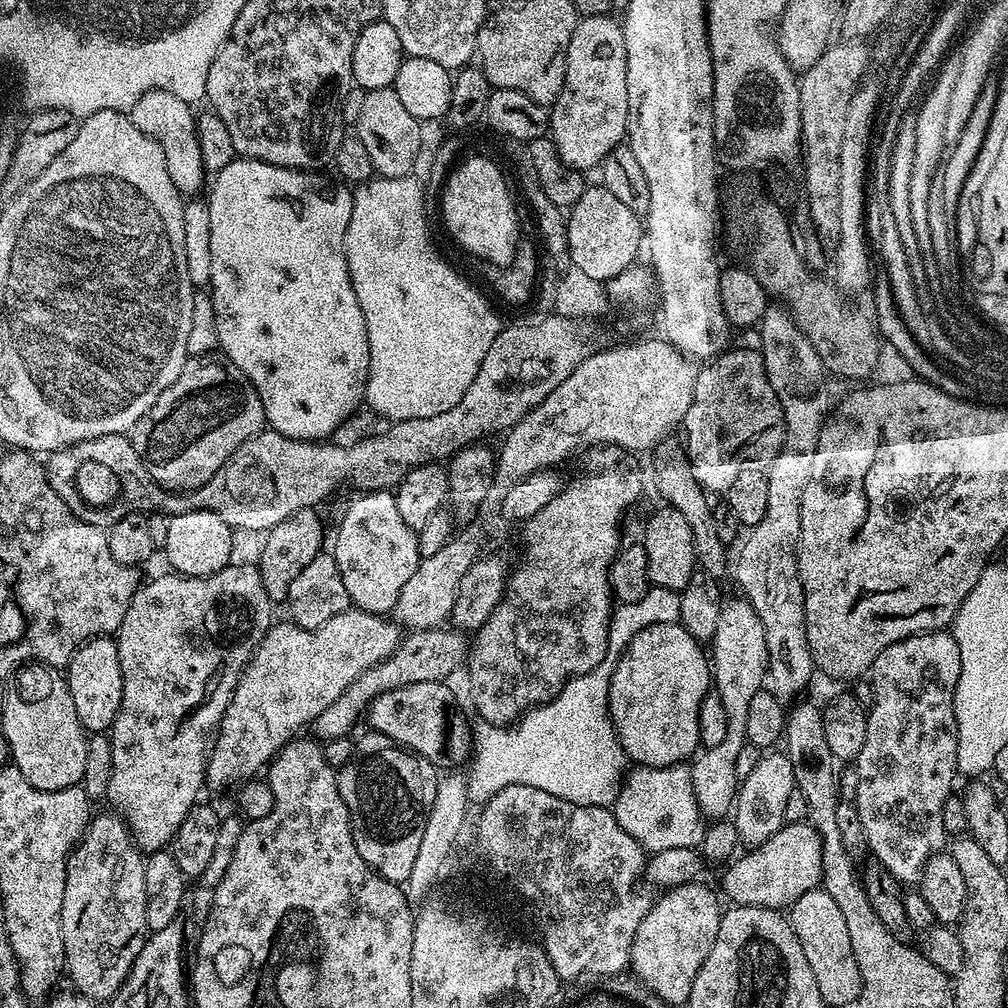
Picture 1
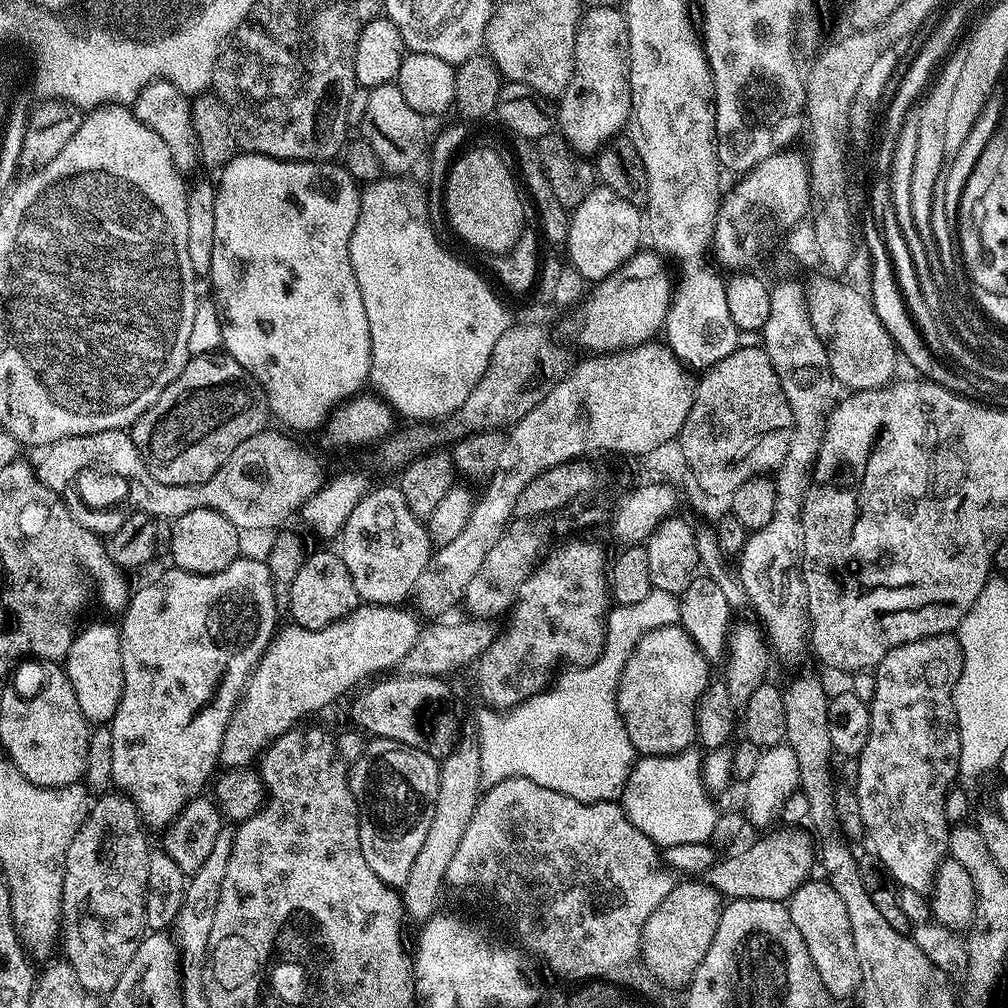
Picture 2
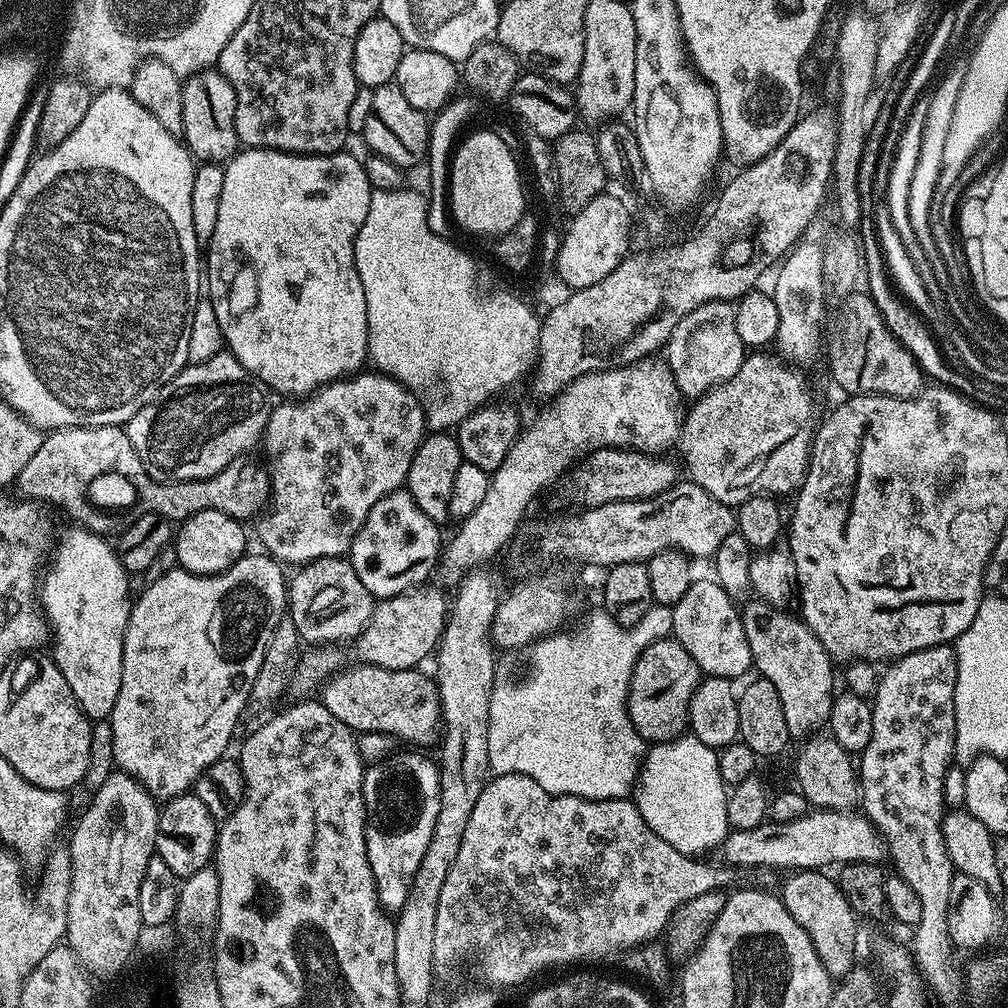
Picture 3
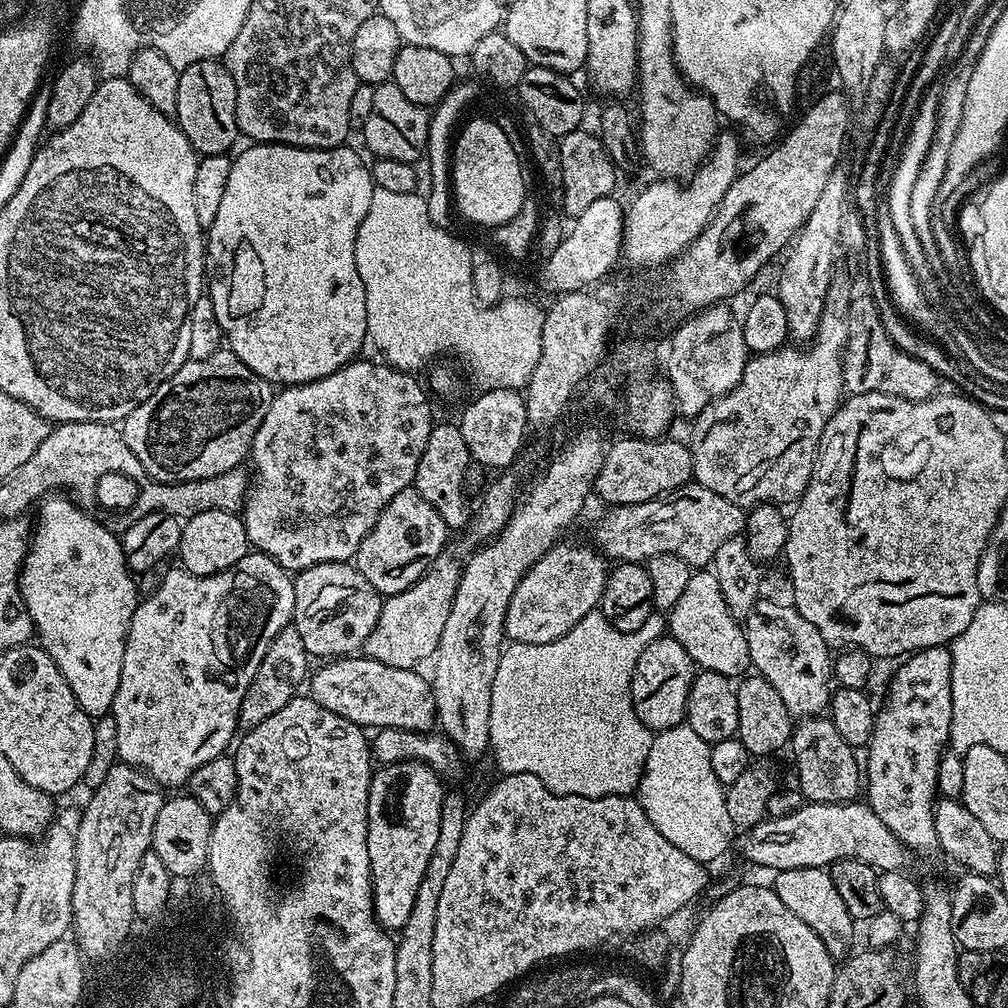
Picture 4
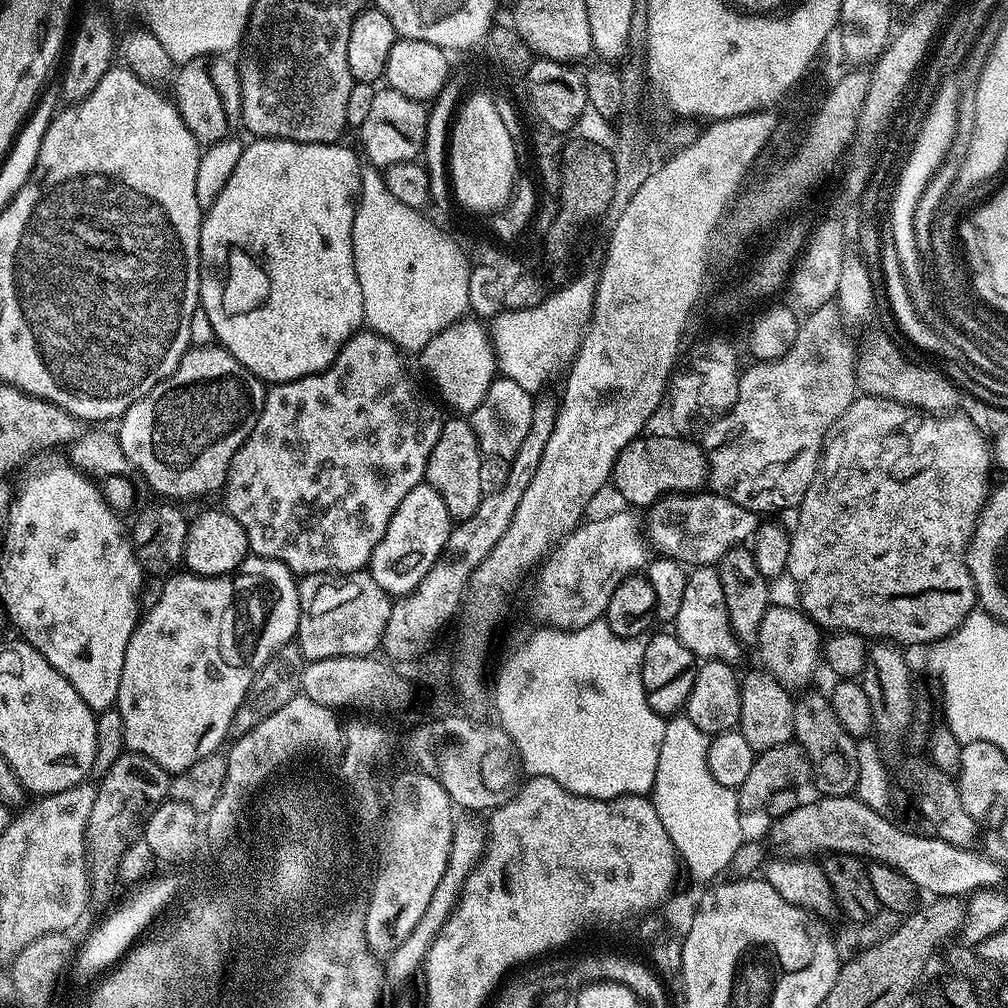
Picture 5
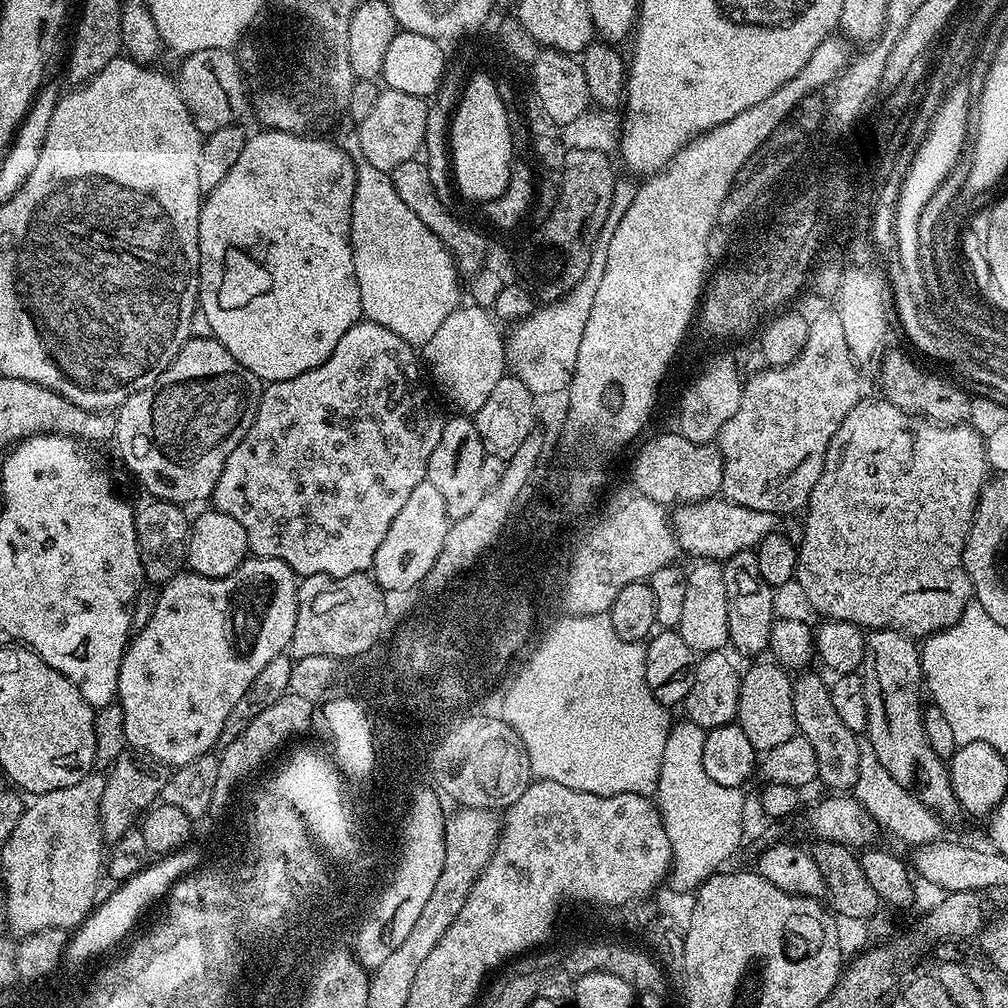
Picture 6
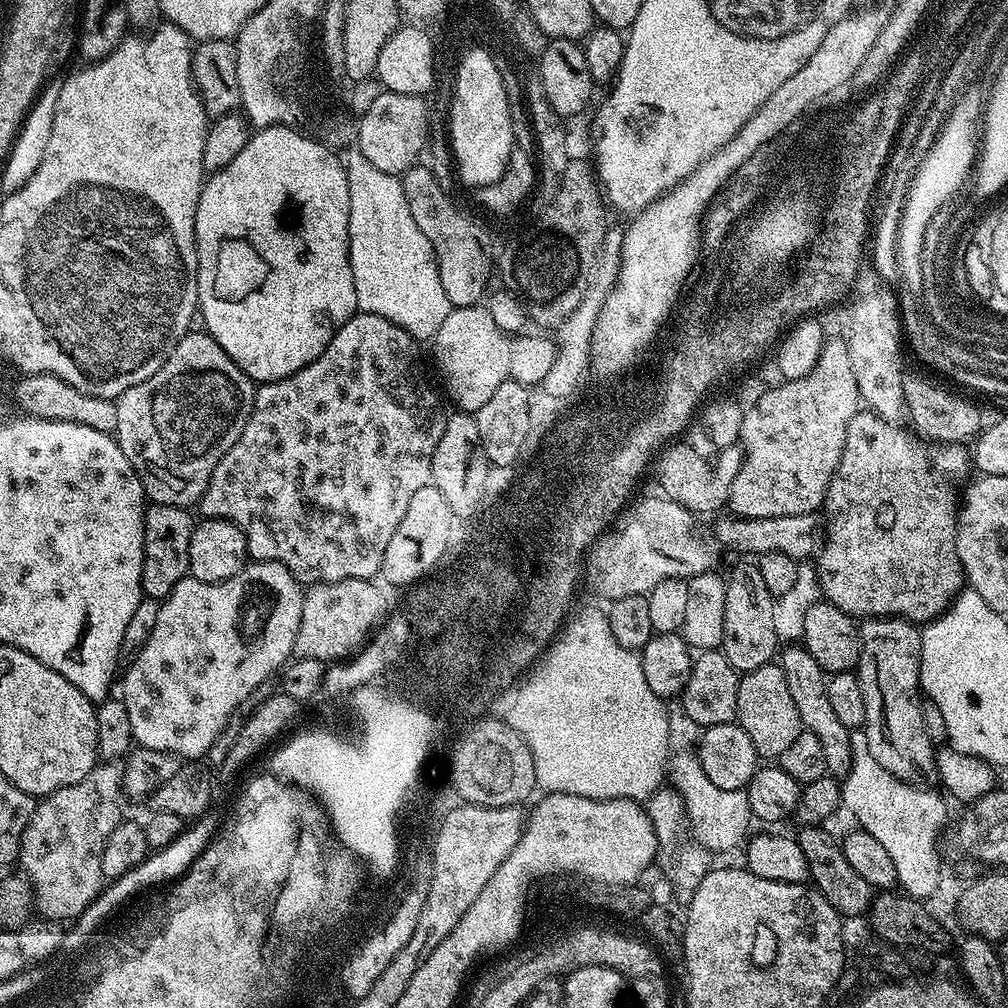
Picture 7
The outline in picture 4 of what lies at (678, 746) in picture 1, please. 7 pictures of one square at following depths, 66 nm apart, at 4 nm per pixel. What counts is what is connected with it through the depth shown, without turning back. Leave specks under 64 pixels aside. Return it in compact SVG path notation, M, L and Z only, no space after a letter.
M671 634L658 637L642 650L632 675L632 705L638 718L653 733L665 732L667 728L685 723L690 686L697 671L690 654L686 654Z

